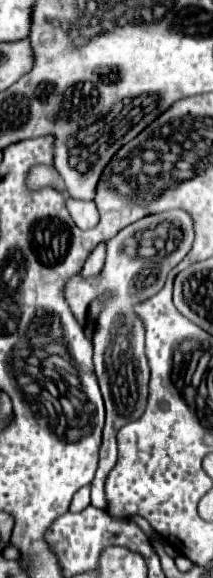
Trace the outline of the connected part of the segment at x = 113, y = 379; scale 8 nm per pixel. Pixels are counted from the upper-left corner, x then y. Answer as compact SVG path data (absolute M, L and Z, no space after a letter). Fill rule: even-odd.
M169 210L169 212L147 216L131 224L129 228L121 230L115 238L107 240L107 260L99 276L83 280L77 274L71 278L71 282L65 288L67 302L79 322L85 322L85 310L88 310L93 298L105 296L105 304L103 304L101 316L97 318L95 334L93 334L93 346L95 346L93 362L95 362L95 372L97 372L97 380L99 380L101 394L105 400L105 410L107 410L99 468L91 484L91 506L95 508L105 508L103 486L105 486L107 474L113 470L117 462L117 430L141 418L147 406L147 396L149 396L149 364L145 358L145 326L141 318L137 318L133 308L135 304L149 300L161 290L161 284L165 282L167 274L171 272L171 268L175 268L175 264L179 264L187 256L187 252L191 250L191 244L193 244L193 222L183 210ZM149 226L165 226L165 256L163 258L127 256L123 250L123 242Z

